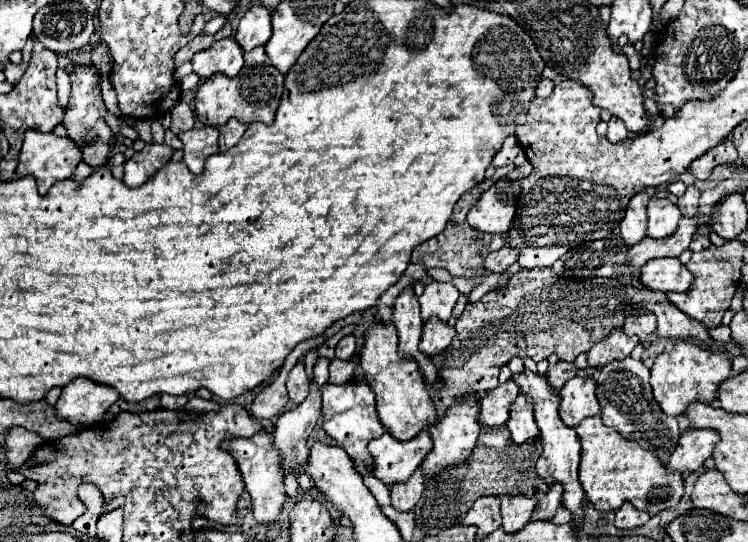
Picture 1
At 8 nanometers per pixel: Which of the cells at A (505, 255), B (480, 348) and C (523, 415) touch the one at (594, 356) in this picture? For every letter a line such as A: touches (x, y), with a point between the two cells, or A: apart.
A: apart
B: touches (603, 337)
C: apart

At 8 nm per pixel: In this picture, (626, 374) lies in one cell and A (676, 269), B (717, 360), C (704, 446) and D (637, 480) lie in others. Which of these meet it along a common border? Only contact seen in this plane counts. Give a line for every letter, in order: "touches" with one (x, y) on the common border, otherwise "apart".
A: apart
B: touches (655, 398)
C: touches (673, 449)
D: touches (632, 440)

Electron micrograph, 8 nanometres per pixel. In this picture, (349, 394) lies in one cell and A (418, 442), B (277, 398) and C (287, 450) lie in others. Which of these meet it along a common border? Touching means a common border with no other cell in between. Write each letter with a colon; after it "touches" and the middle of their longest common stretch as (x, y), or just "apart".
A: touches (371, 453)
B: apart
C: touches (320, 397)

